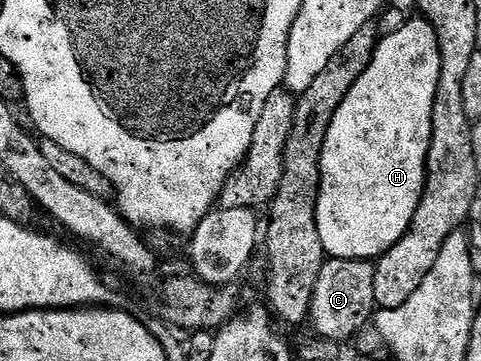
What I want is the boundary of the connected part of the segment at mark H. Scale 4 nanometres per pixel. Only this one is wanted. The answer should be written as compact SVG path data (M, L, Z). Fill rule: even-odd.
M423 18L406 19L401 30L380 37L375 54L359 82L335 110L321 151L321 193L317 196L317 229L326 253L333 258L380 258L409 229L425 189L425 163L431 142L435 90L441 55L431 25Z

